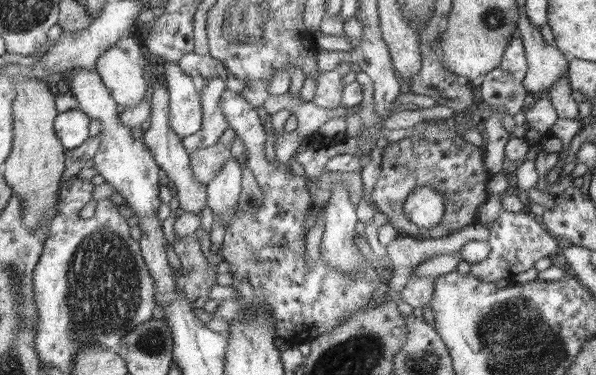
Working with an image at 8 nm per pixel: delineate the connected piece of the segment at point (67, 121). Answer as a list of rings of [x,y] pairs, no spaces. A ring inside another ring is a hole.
[[[79,108],[59,112],[55,128],[66,150],[79,148],[89,137],[89,116]]]

